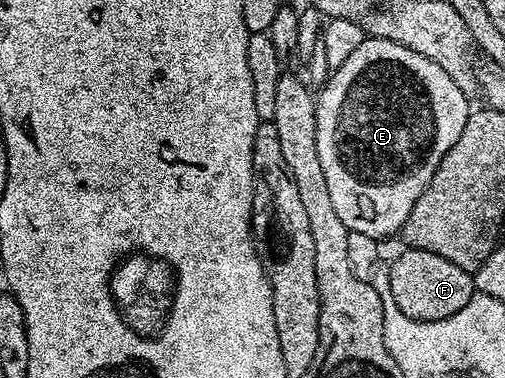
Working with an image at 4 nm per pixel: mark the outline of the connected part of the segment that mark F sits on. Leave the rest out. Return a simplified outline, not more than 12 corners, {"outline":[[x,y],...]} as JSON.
{"outline":[[421,249],[391,264],[392,305],[440,322],[476,297],[474,275]]}

